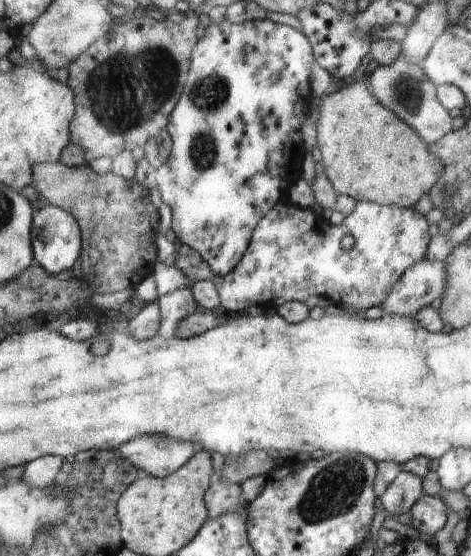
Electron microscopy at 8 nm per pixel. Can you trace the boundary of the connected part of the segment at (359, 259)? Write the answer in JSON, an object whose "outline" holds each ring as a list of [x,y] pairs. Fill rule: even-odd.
{"outline":[[[284,200],[258,223],[244,257],[229,274],[215,275],[211,267],[205,266],[202,256],[194,248],[185,244],[178,247],[174,258],[175,266],[183,271],[185,277],[192,283],[207,280],[215,284],[220,295],[220,310],[227,315],[246,313],[251,305],[278,308],[286,302],[305,302],[313,295],[322,298],[325,303],[334,303],[343,307],[349,314],[357,315],[360,311],[382,305],[404,273],[411,266],[423,261],[427,243],[429,243],[429,225],[421,214],[415,213],[415,209],[357,203],[355,211],[346,216],[341,225],[334,226],[323,214]],[[344,235],[351,235],[355,239],[353,249],[341,248],[341,238]]]}

